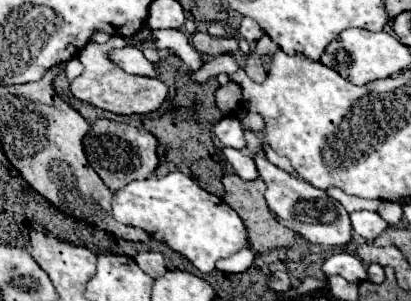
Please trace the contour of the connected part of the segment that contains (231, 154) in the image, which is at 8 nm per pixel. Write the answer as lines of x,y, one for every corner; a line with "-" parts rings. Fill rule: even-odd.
224,148
222,154
226,156
226,160
232,164
234,172
242,178
242,180
256,180
258,178
258,170
256,164
252,162
252,156
246,150
234,150
234,148

